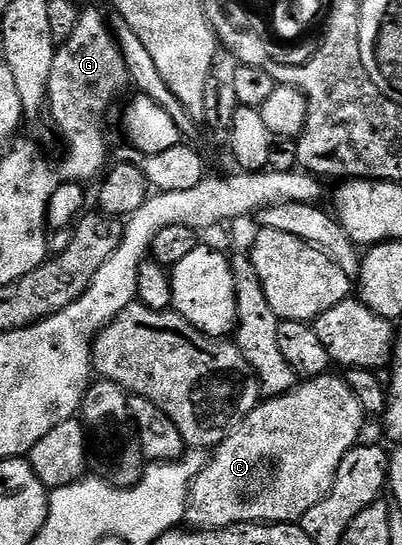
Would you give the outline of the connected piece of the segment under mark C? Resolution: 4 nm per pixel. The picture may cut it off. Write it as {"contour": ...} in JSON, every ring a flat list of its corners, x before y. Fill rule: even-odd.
{"contour":[[326,374,298,383,290,392,266,399,217,445,206,469,193,477,185,520,194,529,230,528,236,524,295,524,311,506,319,506,335,486,339,464,362,439,367,413,348,379]]}

